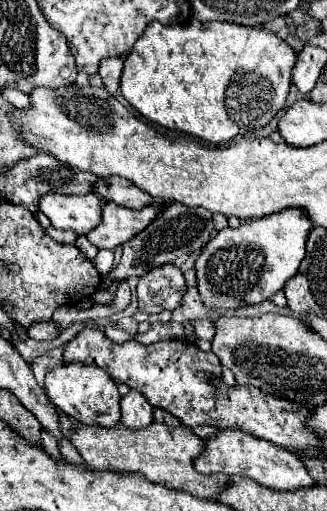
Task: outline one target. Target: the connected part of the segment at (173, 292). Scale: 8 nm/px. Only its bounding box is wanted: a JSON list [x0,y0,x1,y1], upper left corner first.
[136,264,184,314]

